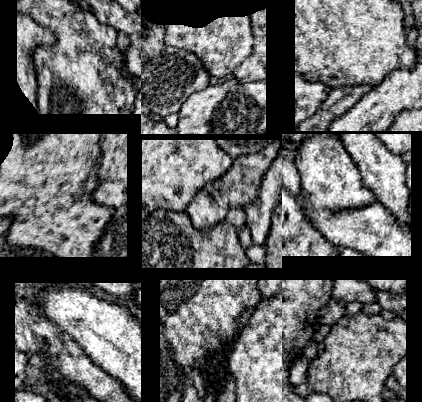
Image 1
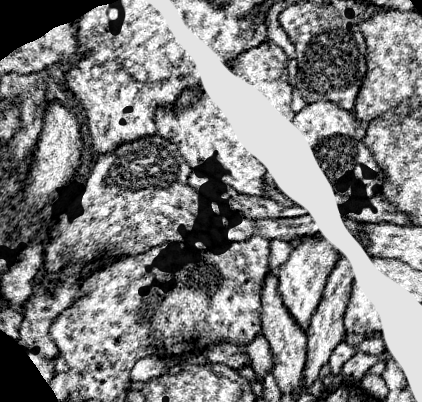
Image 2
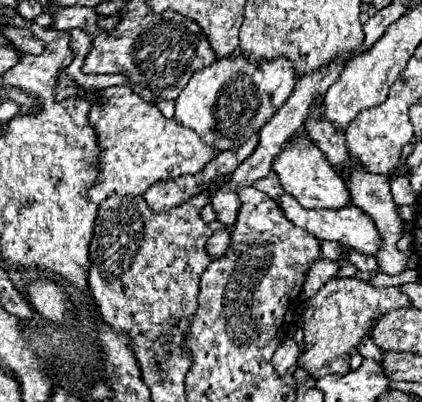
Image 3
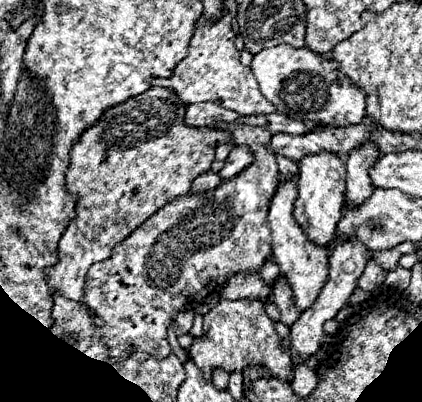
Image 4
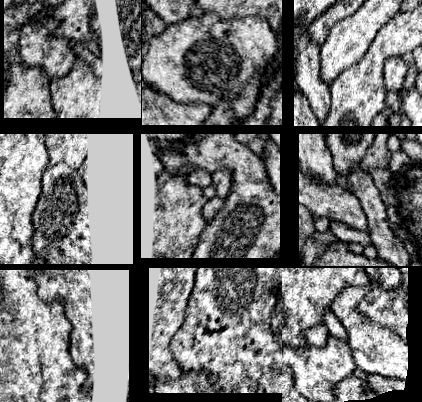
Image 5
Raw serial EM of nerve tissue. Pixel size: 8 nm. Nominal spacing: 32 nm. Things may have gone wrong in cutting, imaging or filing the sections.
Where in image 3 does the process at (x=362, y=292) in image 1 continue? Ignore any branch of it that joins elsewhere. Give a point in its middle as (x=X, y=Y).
(x=332, y=252)

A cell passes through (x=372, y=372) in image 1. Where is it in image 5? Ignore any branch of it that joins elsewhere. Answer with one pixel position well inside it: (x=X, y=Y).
(x=307, y=282)

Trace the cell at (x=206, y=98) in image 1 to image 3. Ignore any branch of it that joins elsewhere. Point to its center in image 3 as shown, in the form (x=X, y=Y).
(x=224, y=105)

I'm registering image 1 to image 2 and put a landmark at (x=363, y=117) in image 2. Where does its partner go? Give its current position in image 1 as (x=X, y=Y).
(x=224, y=75)

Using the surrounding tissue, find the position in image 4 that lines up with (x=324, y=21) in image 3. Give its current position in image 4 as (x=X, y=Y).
(x=417, y=101)

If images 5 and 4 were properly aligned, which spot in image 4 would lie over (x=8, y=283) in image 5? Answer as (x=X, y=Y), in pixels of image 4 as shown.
(x=50, y=145)

